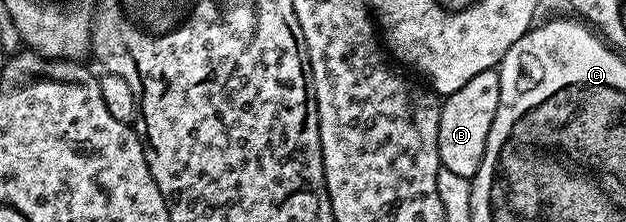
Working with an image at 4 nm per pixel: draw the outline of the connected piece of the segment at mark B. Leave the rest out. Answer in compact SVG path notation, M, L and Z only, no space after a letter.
M500 70L475 73L463 89L444 96L439 117L439 157L442 168L458 177L472 181L483 165L487 149L487 133L491 133L491 121L495 121L495 109L499 109Z

